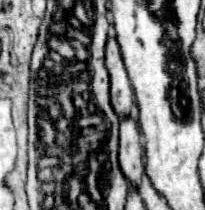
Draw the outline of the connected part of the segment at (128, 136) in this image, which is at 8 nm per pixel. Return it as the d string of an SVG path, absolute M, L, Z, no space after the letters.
M132 116L120 118L120 168L132 186L140 186L144 174L144 148L140 144L140 130Z

